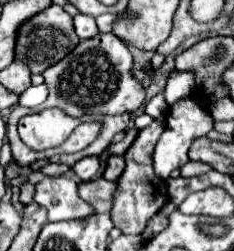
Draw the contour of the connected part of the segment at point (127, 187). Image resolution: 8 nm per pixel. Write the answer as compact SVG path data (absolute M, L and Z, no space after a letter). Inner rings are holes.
M158 118L150 126L138 132L136 140L124 154L126 168L122 176L116 180L118 188L116 188L116 196L114 196L112 210L110 210L110 218L122 234L142 234L142 230L146 228L146 222L168 202L166 184L160 182L152 170L152 152L162 132L164 132L164 118Z

